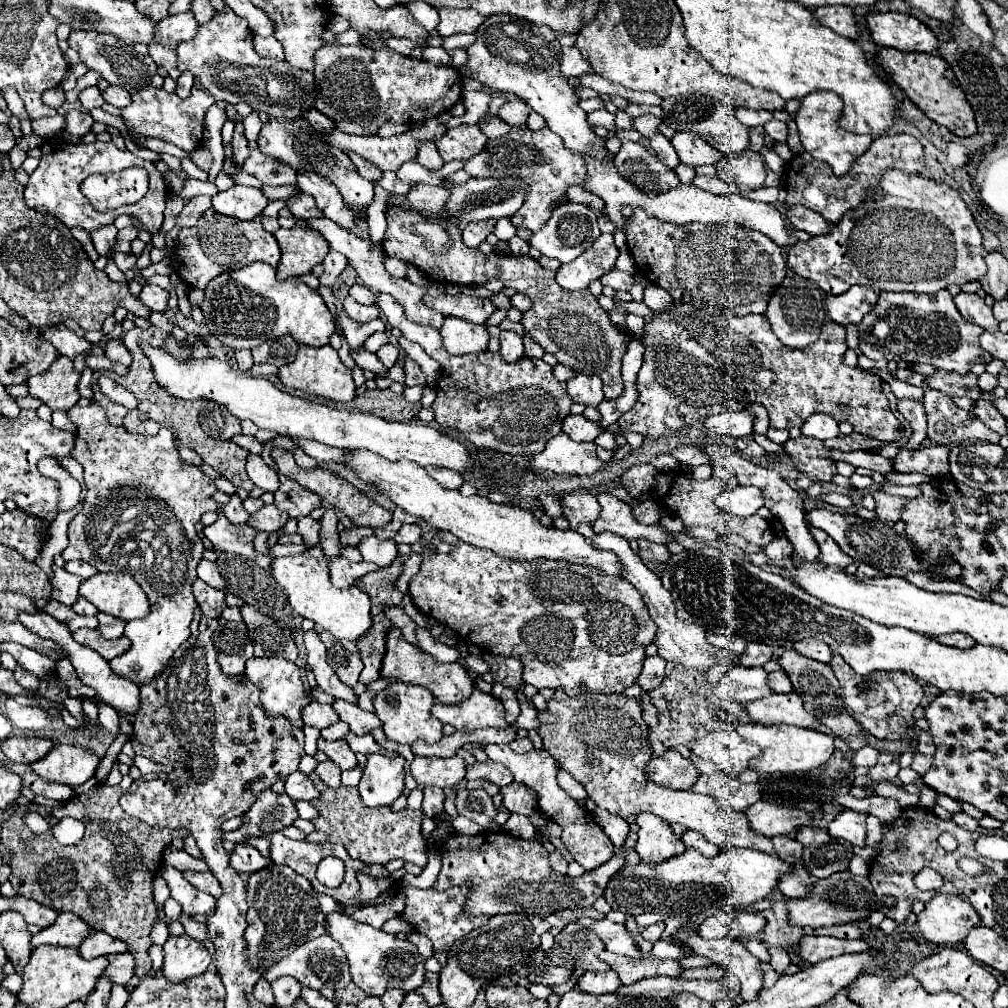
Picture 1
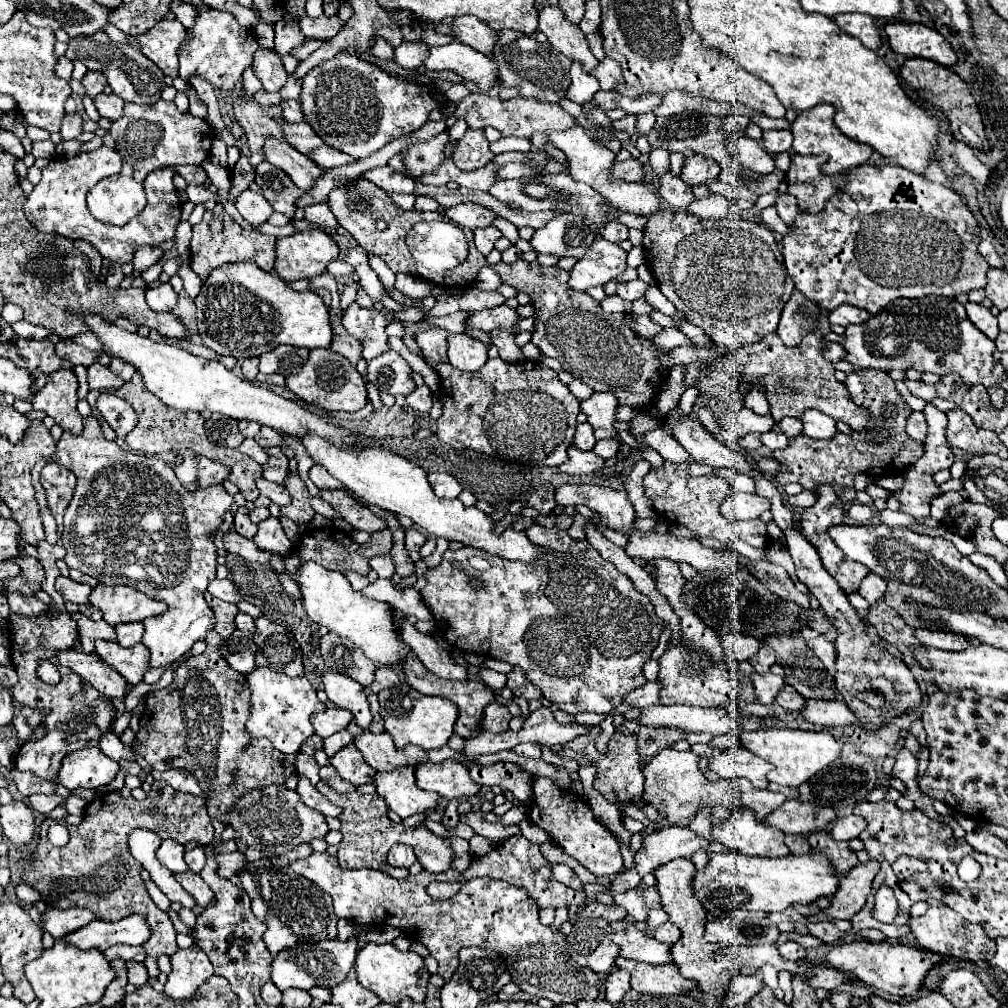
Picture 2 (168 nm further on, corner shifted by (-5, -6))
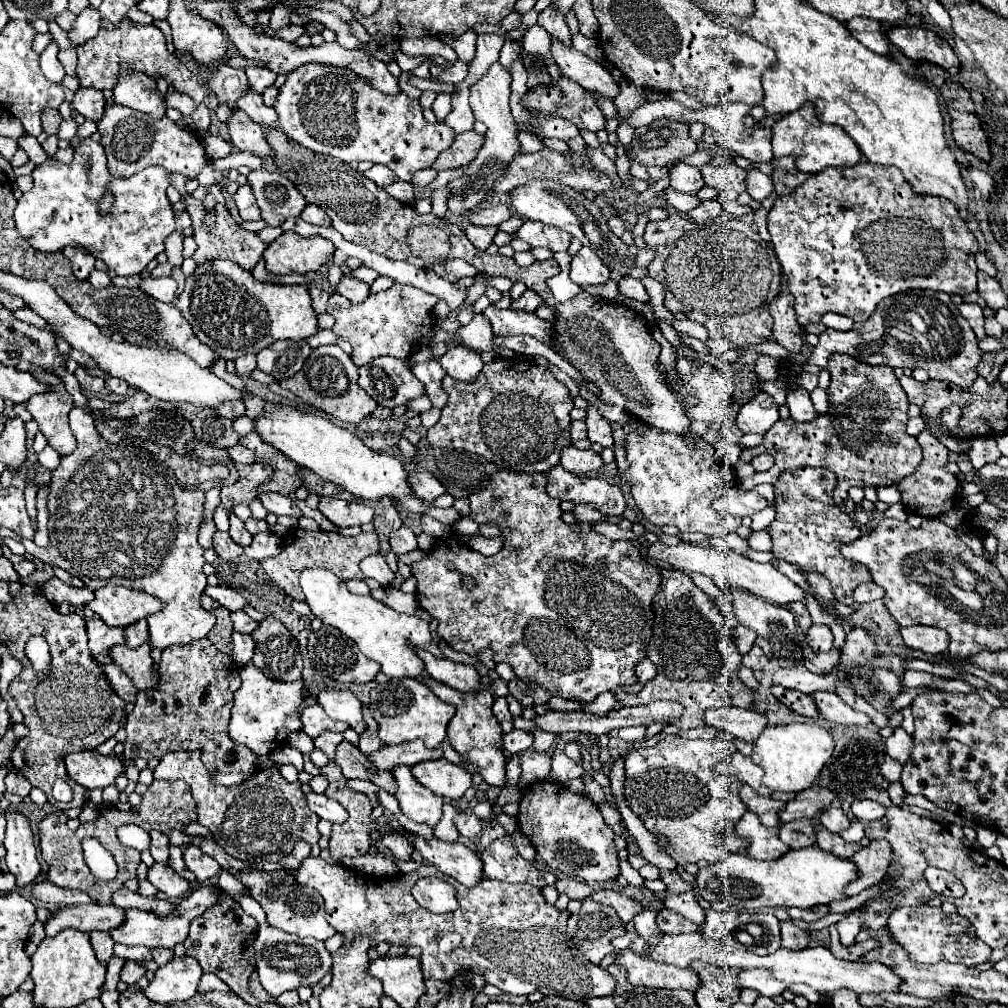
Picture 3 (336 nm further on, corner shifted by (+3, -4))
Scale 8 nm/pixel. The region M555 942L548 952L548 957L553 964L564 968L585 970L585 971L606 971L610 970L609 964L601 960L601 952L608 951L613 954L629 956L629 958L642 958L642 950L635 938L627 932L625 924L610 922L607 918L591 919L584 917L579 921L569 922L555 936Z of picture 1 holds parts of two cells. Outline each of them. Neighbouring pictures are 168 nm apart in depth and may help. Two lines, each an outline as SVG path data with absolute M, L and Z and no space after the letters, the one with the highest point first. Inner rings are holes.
M584 917L579 919L582 926L596 933L605 944L605 951L613 952L629 958L642 958L642 950L635 938L627 932L625 924L610 922L607 918L591 919Z
M579 921L569 922L554 940L548 952L553 964L592 972L610 970L609 964L600 957L601 952L605 951L602 939Z

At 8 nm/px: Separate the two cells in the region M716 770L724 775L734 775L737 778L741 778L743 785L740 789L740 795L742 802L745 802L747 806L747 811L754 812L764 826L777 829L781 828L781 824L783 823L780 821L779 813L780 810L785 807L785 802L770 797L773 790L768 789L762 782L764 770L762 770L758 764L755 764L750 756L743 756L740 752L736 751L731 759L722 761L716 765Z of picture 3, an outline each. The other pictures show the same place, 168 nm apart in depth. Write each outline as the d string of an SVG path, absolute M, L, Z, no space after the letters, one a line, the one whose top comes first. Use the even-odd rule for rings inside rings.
M736 751L731 759L722 761L716 765L717 772L724 775L734 775L741 778L743 784L752 787L759 795L770 797L773 790L762 782L764 770L751 760L750 756L743 756L740 752Z
M743 784L740 789L742 802L745 802L747 811L754 812L761 824L772 828L781 828L779 813L785 807L785 802L771 797L759 795L752 787Z

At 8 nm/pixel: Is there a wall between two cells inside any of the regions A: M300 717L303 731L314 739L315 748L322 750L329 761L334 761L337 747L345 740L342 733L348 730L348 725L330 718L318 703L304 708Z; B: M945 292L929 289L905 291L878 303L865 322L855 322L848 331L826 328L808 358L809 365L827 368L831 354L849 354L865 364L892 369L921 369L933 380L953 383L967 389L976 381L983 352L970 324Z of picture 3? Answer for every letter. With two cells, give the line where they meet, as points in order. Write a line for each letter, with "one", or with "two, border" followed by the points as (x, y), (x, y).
A: two, border (341, 733), (325, 731), (314, 739)
B: one

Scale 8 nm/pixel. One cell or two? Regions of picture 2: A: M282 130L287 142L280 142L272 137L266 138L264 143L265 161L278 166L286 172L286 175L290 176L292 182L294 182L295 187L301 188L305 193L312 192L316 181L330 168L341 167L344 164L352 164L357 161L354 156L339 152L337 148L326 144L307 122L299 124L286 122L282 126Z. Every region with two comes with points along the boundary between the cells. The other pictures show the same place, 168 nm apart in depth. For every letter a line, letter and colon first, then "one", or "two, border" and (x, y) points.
A: two, border (287, 142), (315, 161), (325, 171)

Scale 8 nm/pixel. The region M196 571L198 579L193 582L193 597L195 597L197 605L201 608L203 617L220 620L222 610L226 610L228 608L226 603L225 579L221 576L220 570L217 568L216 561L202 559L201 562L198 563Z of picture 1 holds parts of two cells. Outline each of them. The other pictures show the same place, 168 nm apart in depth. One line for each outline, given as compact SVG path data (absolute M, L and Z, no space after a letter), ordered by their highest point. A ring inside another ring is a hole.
M202 559L198 563L196 571L198 579L205 582L205 584L212 586L216 590L226 592L226 582L217 568L216 561Z
M200 579L193 582L192 594L197 601L197 605L201 608L201 612L203 612L203 617L220 620L222 610L228 608L226 592L216 590Z

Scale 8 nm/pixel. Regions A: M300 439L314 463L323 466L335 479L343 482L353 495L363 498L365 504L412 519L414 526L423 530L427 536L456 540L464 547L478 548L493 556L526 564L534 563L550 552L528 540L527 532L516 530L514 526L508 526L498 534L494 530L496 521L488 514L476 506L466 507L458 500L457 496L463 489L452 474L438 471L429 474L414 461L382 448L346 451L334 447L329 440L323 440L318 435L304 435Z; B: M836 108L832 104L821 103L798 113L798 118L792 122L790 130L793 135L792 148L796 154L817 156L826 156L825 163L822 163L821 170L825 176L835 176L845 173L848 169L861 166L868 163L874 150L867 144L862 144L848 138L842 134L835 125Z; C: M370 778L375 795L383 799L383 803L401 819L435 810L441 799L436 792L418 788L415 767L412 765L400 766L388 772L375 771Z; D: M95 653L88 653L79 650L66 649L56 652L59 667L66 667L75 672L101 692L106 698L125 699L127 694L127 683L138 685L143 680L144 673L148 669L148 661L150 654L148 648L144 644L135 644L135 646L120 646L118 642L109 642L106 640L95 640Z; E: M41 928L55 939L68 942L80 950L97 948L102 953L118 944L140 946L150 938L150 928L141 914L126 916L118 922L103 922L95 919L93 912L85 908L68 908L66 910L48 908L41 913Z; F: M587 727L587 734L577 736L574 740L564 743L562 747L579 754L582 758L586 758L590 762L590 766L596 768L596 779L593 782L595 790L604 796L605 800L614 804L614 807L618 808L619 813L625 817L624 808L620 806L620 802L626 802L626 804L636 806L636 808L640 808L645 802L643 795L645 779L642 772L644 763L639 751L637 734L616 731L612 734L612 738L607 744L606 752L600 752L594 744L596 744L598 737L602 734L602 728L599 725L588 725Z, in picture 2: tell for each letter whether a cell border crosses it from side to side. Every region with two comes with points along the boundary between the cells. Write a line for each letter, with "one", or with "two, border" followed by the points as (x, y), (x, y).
A: two, border (428, 473), (427, 479), (438, 496), (457, 497)
B: one
C: one
D: two, border (94, 654), (111, 667), (127, 682)
E: two, border (94, 919), (76, 929), (58, 938)
F: one

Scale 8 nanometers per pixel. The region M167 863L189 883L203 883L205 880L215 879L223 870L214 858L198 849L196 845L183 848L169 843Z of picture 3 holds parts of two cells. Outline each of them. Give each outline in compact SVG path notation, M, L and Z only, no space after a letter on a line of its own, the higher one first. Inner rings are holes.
M169 843L169 857L167 859L167 863L179 874L179 876L181 876L181 878L192 883L195 881L194 873L187 869L183 858L183 849L183 847Z
M196 845L185 847L183 849L183 858L187 869L194 873L195 881L201 883L205 880L217 878L220 871L223 870L214 858L198 849Z

